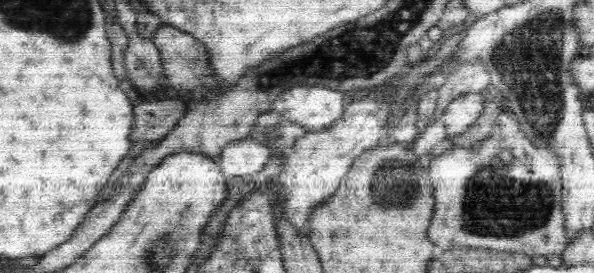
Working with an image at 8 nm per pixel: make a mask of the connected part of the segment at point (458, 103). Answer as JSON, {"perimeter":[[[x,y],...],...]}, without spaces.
{"perimeter":[[[468,92],[468,94],[454,98],[439,119],[446,125],[447,136],[453,138],[466,132],[484,112],[485,100],[486,97],[482,93],[476,92]]]}

